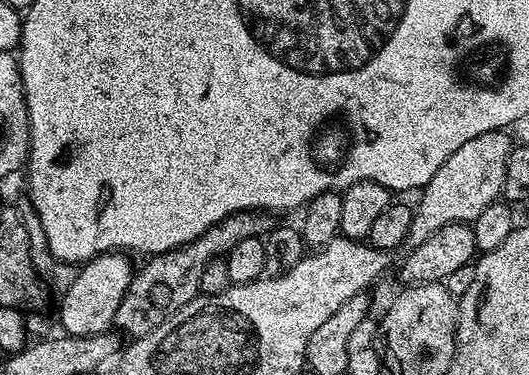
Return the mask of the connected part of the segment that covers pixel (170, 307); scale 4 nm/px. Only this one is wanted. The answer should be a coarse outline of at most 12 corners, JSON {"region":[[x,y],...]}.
{"region":[[246,212],[154,254],[133,275],[113,326],[147,336],[196,298],[207,264],[273,231]]}

